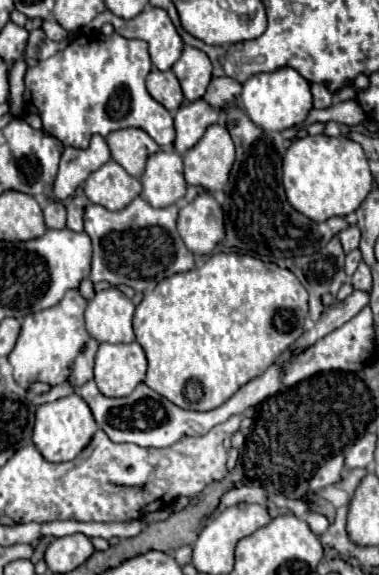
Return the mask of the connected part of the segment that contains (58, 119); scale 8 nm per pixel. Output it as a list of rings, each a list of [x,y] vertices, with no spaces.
[[[83,33],[67,49],[27,69],[27,107],[41,117],[43,129],[65,147],[87,149],[93,135],[107,137],[125,127],[143,129],[161,147],[171,147],[175,141],[173,117],[145,87],[145,77],[151,71],[147,47],[145,41],[125,39],[119,33],[109,37],[103,33]]]

